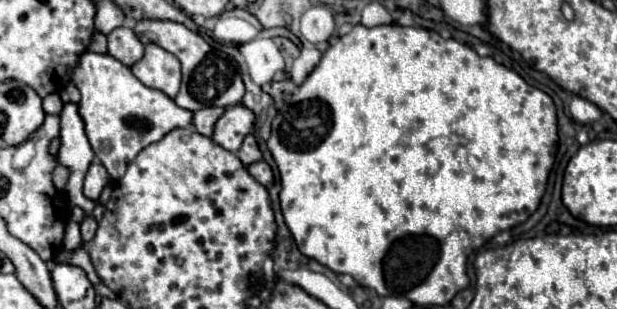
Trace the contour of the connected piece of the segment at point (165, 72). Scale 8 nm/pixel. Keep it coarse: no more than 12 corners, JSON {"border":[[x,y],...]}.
{"border":[[157,44],[131,66],[149,88],[175,98],[181,86],[177,56]]}

